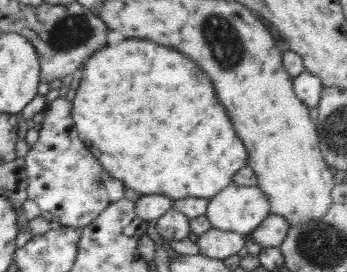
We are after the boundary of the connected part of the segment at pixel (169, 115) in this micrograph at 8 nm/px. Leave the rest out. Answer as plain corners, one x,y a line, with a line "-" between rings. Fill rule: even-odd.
124,39
116,46
107,44
95,51
84,62
79,73
80,84
76,90
75,98
71,102
73,105
72,118
75,129
80,140
85,142
89,151
103,165
104,170
109,172
114,178
117,178
126,188
133,189
141,195
161,194
171,200
188,198
189,196
211,199
223,188
234,184
233,176
239,171
239,168
243,168
245,164
248,164
247,150
245,150
243,142
237,138
237,134
233,130
233,124
231,124
223,104
217,100
215,88
213,88
209,76
205,76
201,72
201,68
197,68
197,64
193,64
193,60
189,60
187,56
177,52
177,49
146,41
145,39

